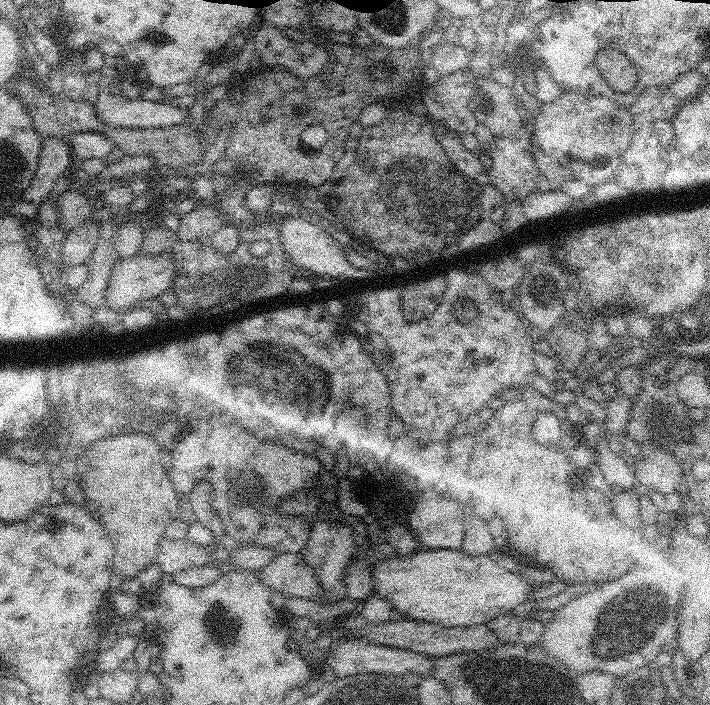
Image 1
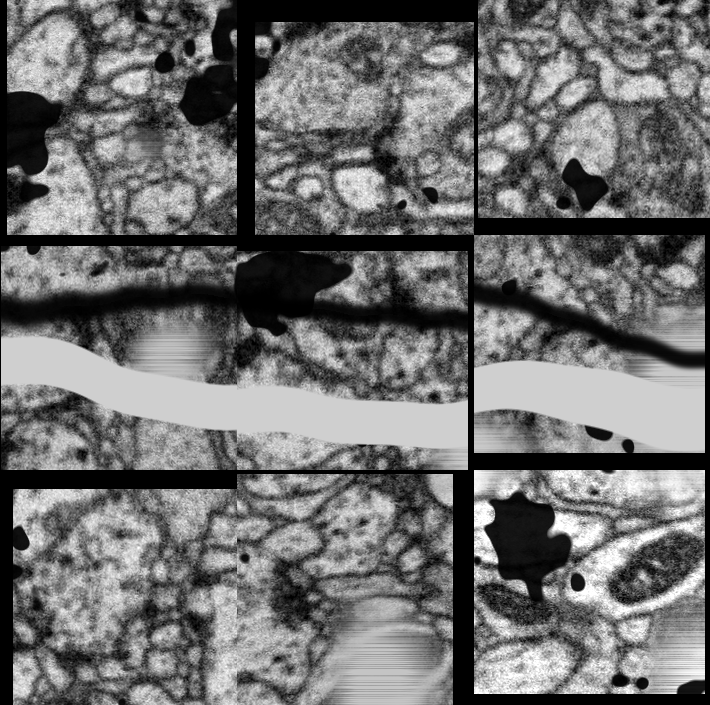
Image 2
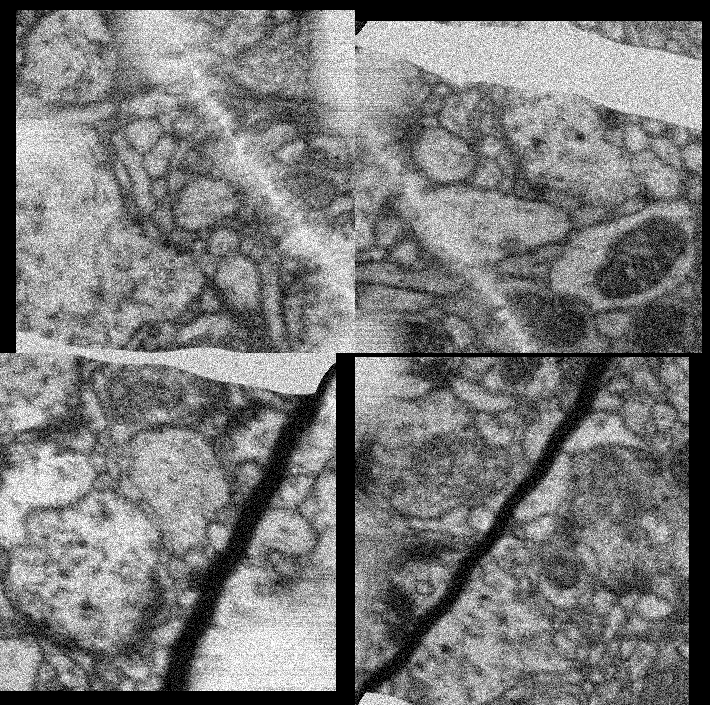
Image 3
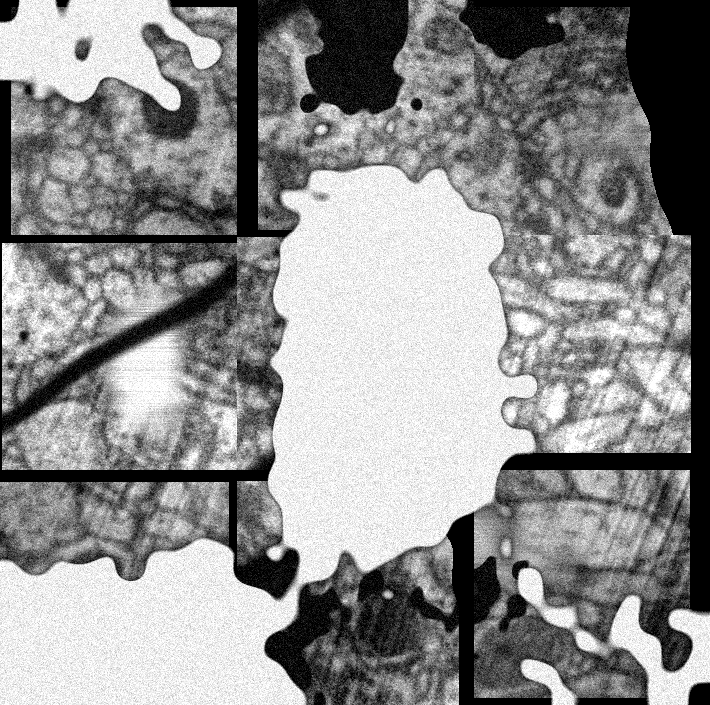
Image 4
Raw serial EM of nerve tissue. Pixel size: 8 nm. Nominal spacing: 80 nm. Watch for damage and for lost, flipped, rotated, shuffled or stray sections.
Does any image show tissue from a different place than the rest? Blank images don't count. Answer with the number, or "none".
none

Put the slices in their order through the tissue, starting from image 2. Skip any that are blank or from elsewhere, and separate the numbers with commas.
2, 3, 1, 4

